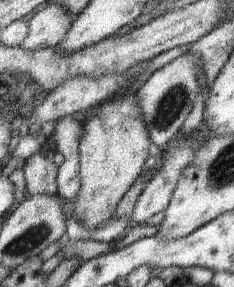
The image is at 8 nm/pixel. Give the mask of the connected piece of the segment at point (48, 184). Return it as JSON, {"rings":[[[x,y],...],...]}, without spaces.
{"rings":[[[40,152],[35,153],[22,167],[25,183],[27,184],[26,194],[57,196],[58,188],[55,182],[58,167],[52,160],[48,160]]]}

